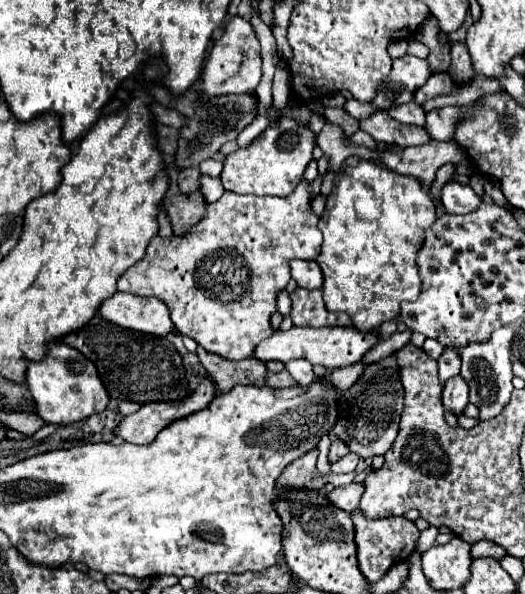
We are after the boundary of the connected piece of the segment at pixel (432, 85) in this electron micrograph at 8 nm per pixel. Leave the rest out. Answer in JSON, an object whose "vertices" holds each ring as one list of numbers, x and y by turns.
{"vertices":[[433,73,433,75,427,79,427,83,415,91,413,101,421,105,423,101,427,101,427,99,431,99,431,97,449,93,451,87,453,87,453,81,451,81,449,73]]}

